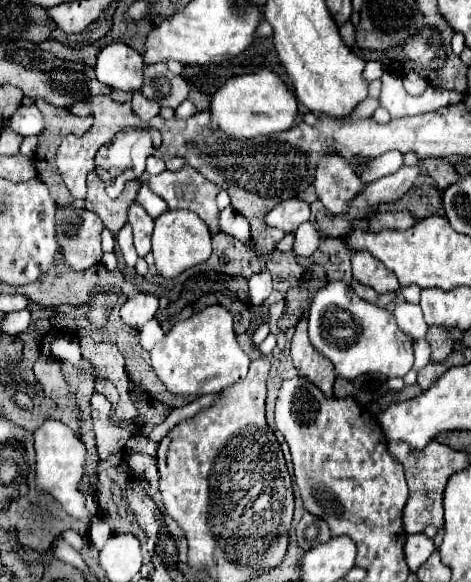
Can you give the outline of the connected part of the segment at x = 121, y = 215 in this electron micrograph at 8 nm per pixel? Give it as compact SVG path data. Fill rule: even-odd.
M90 173L88 175L86 209L96 213L104 221L106 229L118 233L118 229L124 227L128 221L128 209L136 201L140 185L142 185L140 179L128 181L124 187L124 193L118 199L110 199L104 191L104 181L96 173Z

